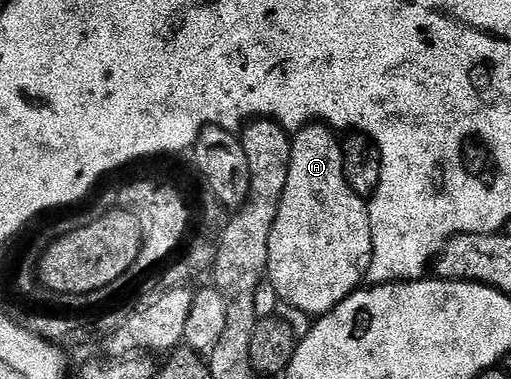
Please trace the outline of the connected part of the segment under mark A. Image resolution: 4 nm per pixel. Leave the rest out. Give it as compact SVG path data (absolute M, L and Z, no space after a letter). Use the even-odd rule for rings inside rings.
M315 121L297 132L290 145L288 181L284 185L282 200L278 202L276 221L268 241L268 283L274 286L275 293L288 306L306 315L321 317L363 286L373 252L370 207L363 196L351 189L344 177L344 157L339 136L331 128Z

